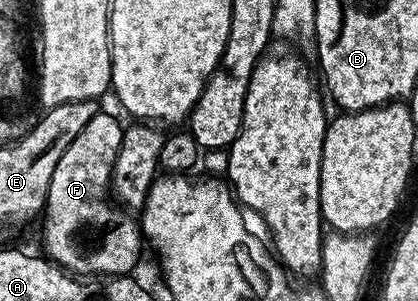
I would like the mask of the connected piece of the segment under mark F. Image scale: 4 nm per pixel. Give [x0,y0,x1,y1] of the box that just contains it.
[45,111,144,279]

